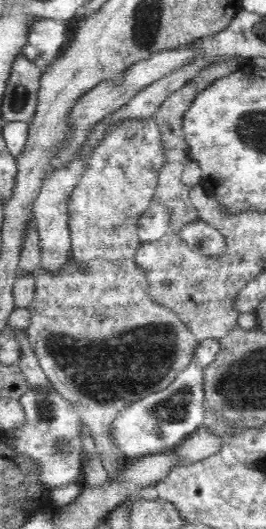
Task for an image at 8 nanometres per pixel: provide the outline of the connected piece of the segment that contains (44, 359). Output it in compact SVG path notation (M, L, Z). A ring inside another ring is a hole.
M96 258L86 267L81 267L72 260L58 273L40 268L35 275L34 299L28 308L31 321L23 333L28 338L46 378L52 382L52 387L78 410L82 423L95 441L96 450L109 479L118 479L124 457L111 439L112 422L131 403L170 386L190 365L198 341L172 309L158 305L148 295L146 273L136 264L135 258L122 258L120 261ZM142 335L152 339L104 339Z

